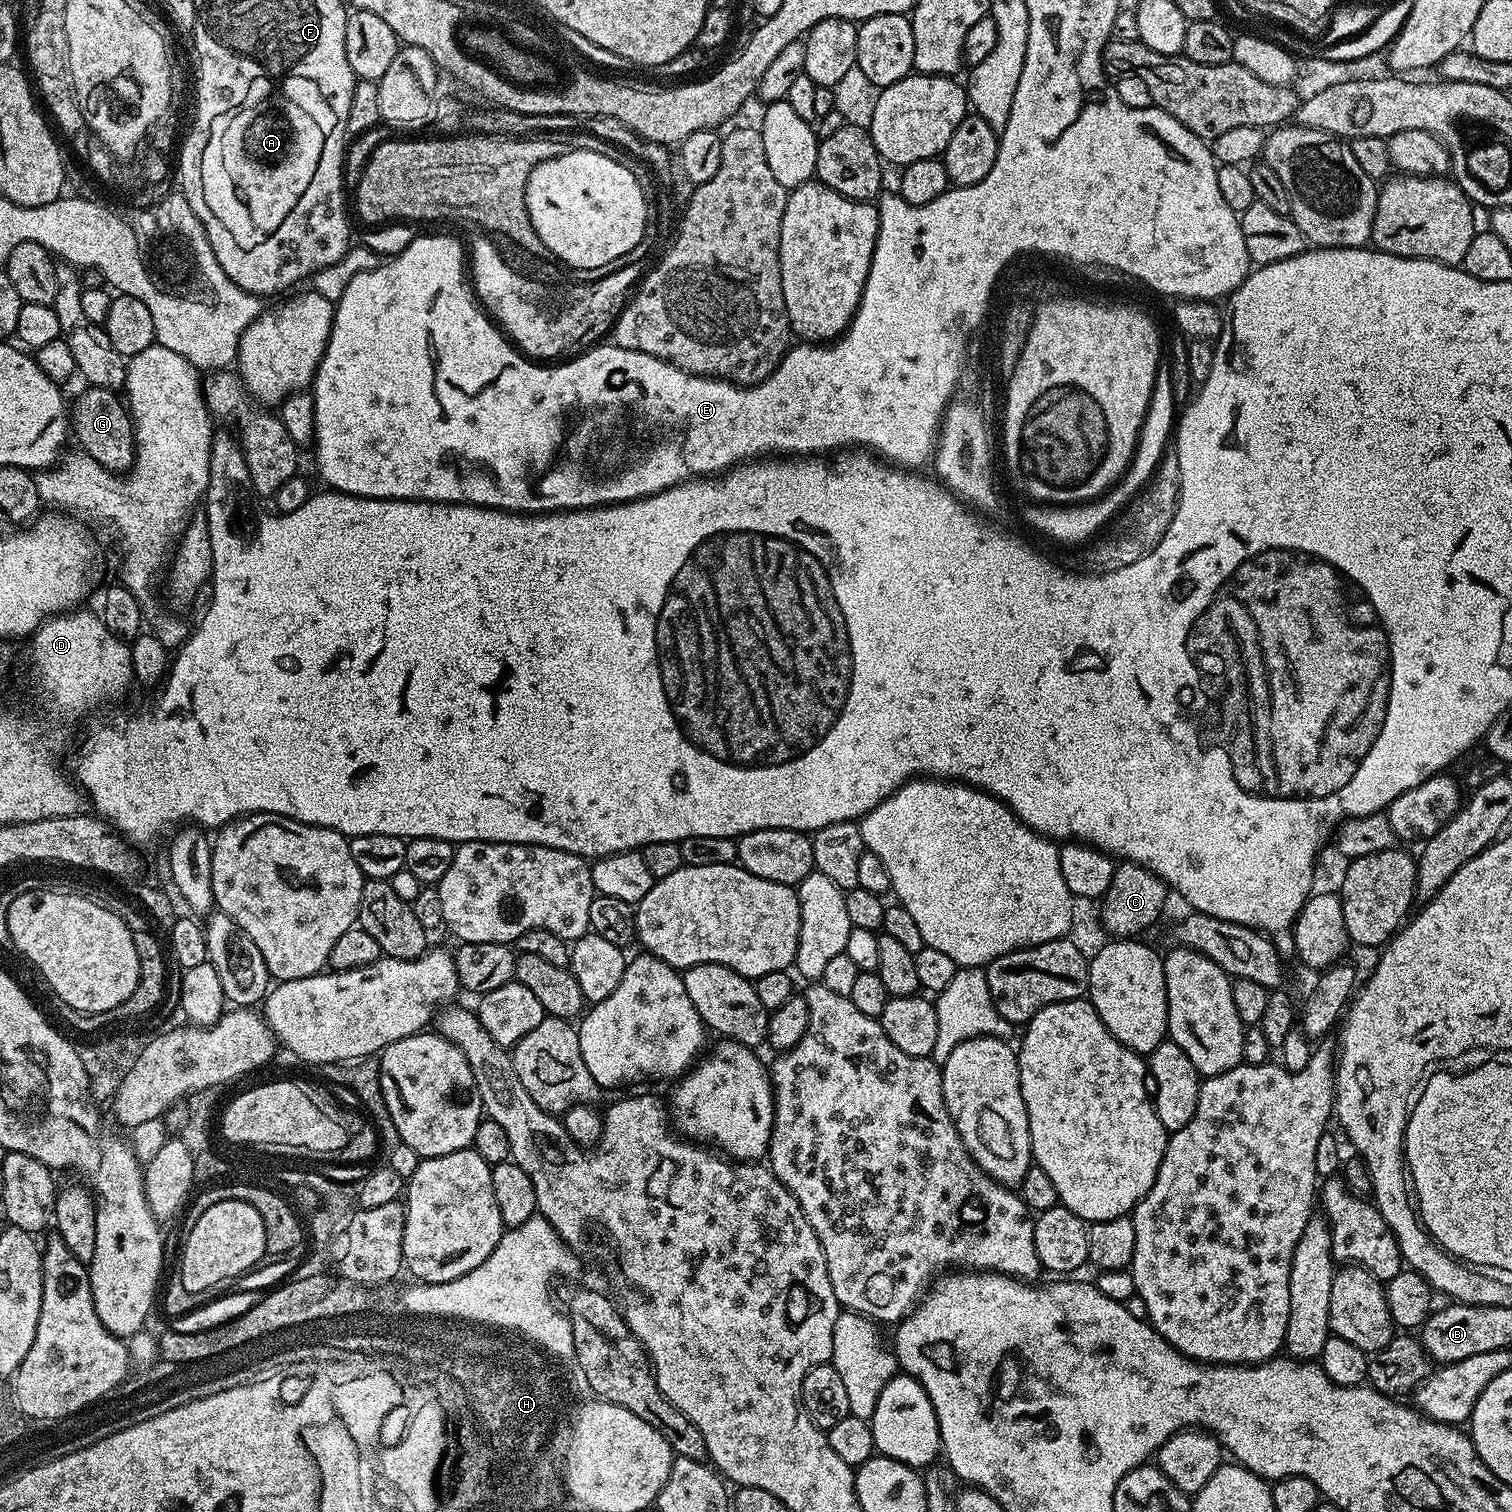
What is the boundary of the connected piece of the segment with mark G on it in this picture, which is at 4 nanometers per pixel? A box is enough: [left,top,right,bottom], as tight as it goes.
[70,387,136,474]

